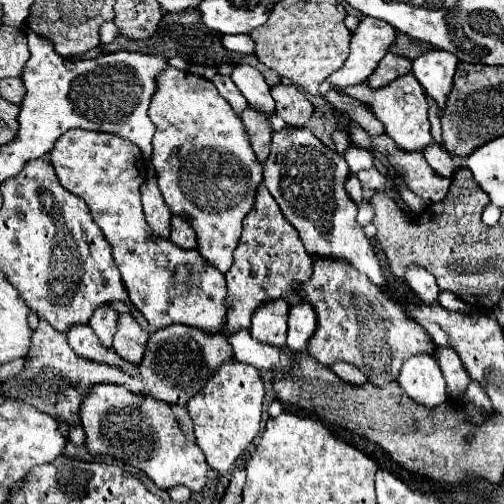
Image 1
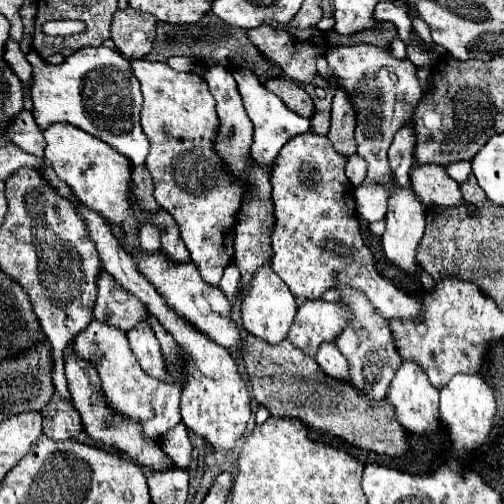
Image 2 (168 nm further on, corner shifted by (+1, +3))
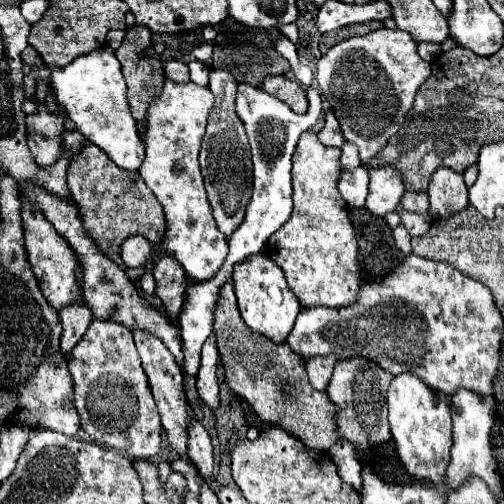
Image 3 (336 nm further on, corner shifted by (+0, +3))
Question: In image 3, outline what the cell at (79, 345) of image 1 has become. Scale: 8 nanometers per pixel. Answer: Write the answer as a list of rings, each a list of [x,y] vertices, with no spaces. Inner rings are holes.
[[[94,318],[88,332],[74,346],[68,368],[74,380],[74,400],[82,430],[96,444],[134,458],[158,454],[164,428],[128,328],[112,320]]]

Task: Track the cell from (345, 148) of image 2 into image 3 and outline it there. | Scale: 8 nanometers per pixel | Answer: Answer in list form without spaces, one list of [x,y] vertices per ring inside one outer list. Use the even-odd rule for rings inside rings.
[[[332,110],[326,112],[326,126],[324,130],[318,134],[318,140],[326,146],[342,146],[346,140],[344,136],[340,134],[340,122],[336,122],[336,116],[332,114]]]

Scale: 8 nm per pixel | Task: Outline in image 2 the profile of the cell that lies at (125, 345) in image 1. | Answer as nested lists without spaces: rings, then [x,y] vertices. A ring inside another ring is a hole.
[[[141,322],[139,326],[135,326],[135,330],[127,332],[127,338],[143,372],[147,372],[151,378],[167,382],[167,366],[151,326],[147,322]]]

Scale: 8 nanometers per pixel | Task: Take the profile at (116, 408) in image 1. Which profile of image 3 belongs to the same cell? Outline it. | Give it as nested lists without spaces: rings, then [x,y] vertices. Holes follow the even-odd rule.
[[[82,302],[82,306],[74,304],[74,306],[68,306],[60,312],[60,322],[62,322],[62,328],[64,328],[60,350],[68,358],[68,354],[76,346],[76,342],[80,342],[80,338],[88,330],[88,326],[92,322],[92,312],[84,302]]]

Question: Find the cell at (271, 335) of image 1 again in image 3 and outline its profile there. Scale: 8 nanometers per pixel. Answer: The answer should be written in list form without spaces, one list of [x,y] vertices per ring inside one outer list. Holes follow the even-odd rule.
[[[256,254],[250,260],[238,262],[234,266],[234,292],[238,298],[238,308],[242,314],[242,320],[252,332],[258,332],[272,342],[286,342],[288,334],[294,328],[294,320],[300,312],[298,298],[290,292],[284,272],[276,262],[272,262],[266,254]]]

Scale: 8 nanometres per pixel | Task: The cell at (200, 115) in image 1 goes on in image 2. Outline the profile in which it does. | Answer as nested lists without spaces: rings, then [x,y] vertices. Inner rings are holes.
[[[135,60],[131,62],[133,74],[141,82],[143,92],[143,110],[141,110],[141,128],[149,140],[149,156],[145,168],[153,178],[153,196],[157,204],[169,212],[181,232],[181,238],[189,250],[191,262],[201,274],[203,282],[217,286],[223,276],[225,266],[233,258],[233,228],[231,226],[231,210],[235,210],[235,186],[227,186],[227,178],[223,178],[223,166],[219,166],[219,158],[211,150],[211,142],[215,140],[217,130],[217,114],[215,100],[207,90],[207,82],[195,74],[179,74],[167,66],[167,62],[147,62]]]

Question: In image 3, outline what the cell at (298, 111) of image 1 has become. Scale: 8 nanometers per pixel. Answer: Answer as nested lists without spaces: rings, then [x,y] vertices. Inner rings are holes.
[[[268,76],[262,82],[262,88],[286,102],[296,114],[304,114],[308,110],[308,100],[306,100],[306,90],[302,88],[300,82],[288,78],[288,76]]]

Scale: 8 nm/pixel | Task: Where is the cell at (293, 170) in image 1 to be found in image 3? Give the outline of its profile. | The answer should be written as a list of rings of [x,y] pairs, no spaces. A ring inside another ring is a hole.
[[[312,130],[304,132],[292,158],[292,216],[266,244],[266,254],[282,268],[290,290],[302,306],[352,306],[358,302],[358,292],[364,284],[348,204],[338,190],[340,172],[340,148],[324,146]]]

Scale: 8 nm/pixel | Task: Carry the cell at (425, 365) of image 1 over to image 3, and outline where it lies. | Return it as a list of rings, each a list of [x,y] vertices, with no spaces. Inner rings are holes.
[[[408,372],[392,380],[386,394],[386,404],[388,404],[390,432],[406,472],[424,478],[432,484],[442,482],[446,466],[450,462],[450,446],[452,446],[450,408],[438,406],[436,392],[426,382],[416,378],[416,374]]]

